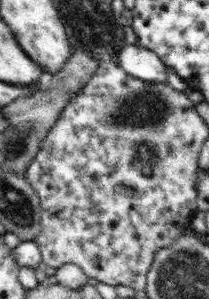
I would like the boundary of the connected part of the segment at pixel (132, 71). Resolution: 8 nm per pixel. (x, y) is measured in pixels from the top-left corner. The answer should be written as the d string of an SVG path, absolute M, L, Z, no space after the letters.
M124 44L115 58L124 72L133 78L154 84L167 84L167 67L150 49Z

